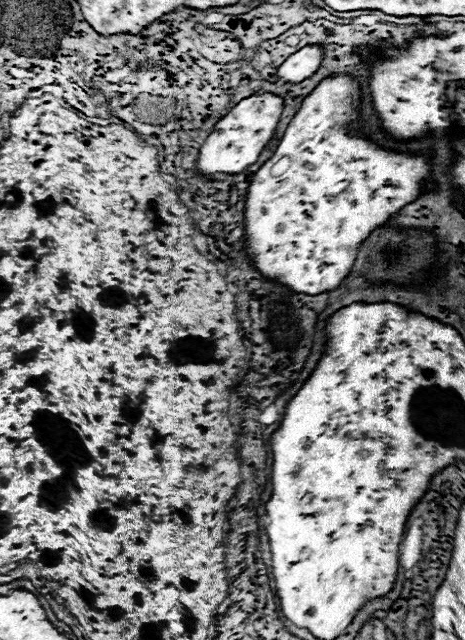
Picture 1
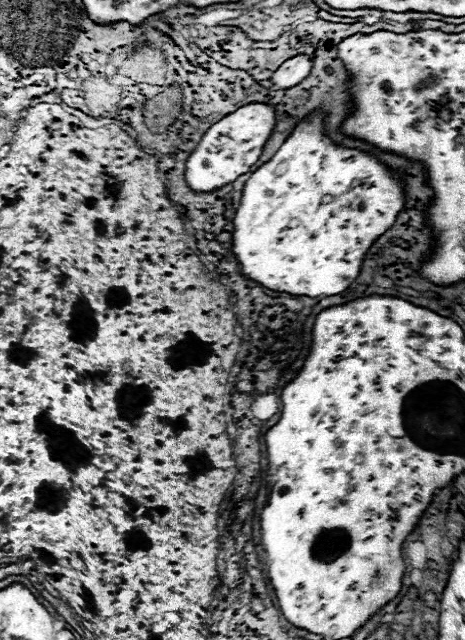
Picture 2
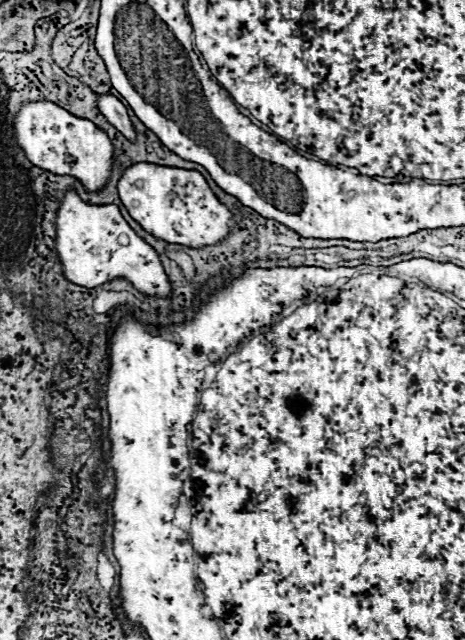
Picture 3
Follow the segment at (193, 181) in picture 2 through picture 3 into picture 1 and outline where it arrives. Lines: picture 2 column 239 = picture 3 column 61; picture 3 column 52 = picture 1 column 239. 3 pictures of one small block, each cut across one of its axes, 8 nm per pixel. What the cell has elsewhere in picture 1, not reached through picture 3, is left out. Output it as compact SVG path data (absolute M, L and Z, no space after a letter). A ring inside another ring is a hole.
M254 94L242 102L238 102L220 122L214 124L214 130L204 140L198 152L196 170L206 178L216 178L216 174L240 174L248 166L252 166L268 140L272 138L280 114L282 114L282 98L274 94Z

